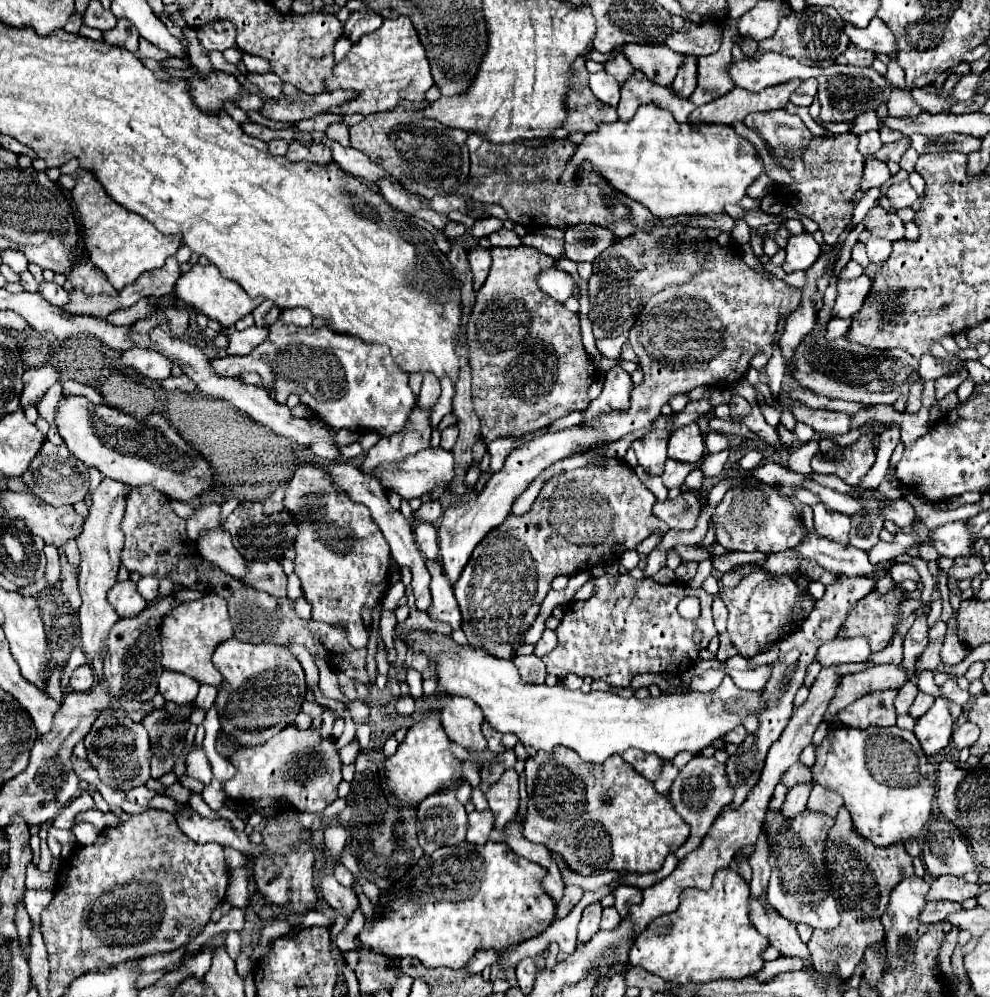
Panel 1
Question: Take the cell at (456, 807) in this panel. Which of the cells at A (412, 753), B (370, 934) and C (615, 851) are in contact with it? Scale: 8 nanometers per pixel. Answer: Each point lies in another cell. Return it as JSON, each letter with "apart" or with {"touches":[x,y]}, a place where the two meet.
{"A":{"touches":[433,793]},"B":{"touches":[444,847]},"C":"apart"}

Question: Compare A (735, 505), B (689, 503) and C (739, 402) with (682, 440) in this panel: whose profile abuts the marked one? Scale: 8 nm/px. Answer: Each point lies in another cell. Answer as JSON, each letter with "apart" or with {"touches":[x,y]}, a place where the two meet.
{"A":"apart","B":"apart","C":"apart"}

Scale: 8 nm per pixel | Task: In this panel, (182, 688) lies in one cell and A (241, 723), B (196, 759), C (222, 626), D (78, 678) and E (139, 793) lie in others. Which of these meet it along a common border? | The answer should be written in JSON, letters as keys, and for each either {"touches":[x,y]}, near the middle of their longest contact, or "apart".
{"A":"apart","B":"apart","C":{"touches":[183,674]},"D":"apart","E":"apart"}

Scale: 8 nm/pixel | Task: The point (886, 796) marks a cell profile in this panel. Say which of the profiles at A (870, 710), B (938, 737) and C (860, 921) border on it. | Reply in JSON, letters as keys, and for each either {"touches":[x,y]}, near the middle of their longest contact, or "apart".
{"A":{"touches":[862,728]},"B":{"touches":[920,745]},"C":{"touches":[864,836]}}

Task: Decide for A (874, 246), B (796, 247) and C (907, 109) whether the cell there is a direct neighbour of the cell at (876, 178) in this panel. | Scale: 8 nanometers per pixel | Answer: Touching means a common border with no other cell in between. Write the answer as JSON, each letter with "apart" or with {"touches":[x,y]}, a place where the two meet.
{"A":"apart","B":"apart","C":"apart"}

